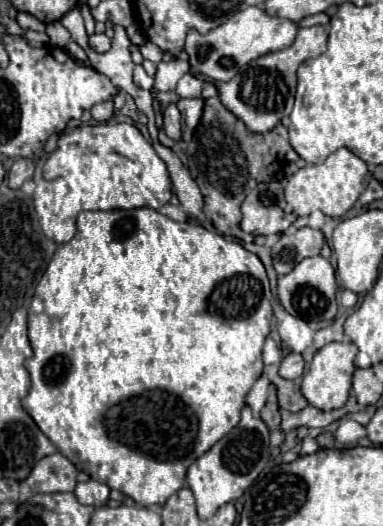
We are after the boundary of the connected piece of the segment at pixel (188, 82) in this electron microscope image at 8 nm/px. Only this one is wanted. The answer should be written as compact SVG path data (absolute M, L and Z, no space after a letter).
M185 74L179 82L177 82L177 94L179 98L199 98L201 96L201 90L203 90L203 80L201 78L195 78L193 74Z

